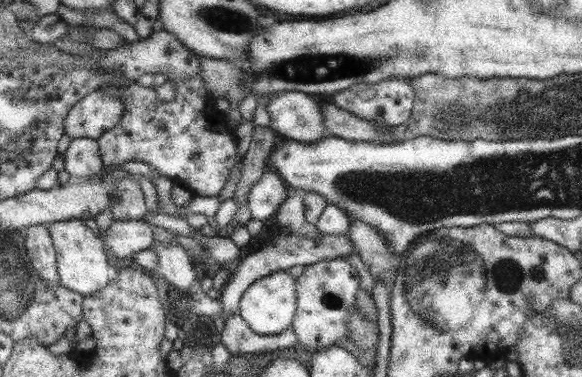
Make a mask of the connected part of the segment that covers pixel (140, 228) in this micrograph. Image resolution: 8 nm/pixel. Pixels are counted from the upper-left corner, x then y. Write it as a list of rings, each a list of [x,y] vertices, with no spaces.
[[[113,220],[108,229],[98,233],[104,239],[105,247],[110,248],[118,259],[133,258],[135,253],[152,247],[156,242],[151,225],[144,220]]]

